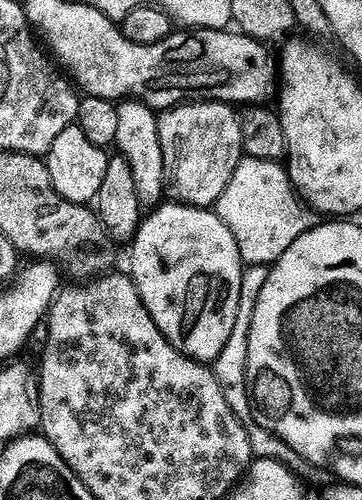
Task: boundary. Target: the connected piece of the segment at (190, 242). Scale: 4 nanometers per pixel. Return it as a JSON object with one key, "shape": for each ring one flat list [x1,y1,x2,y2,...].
{"shape":[[162,202,151,212,129,245,128,275,173,348,199,362,213,362,236,324,244,275,240,246,217,211]]}

